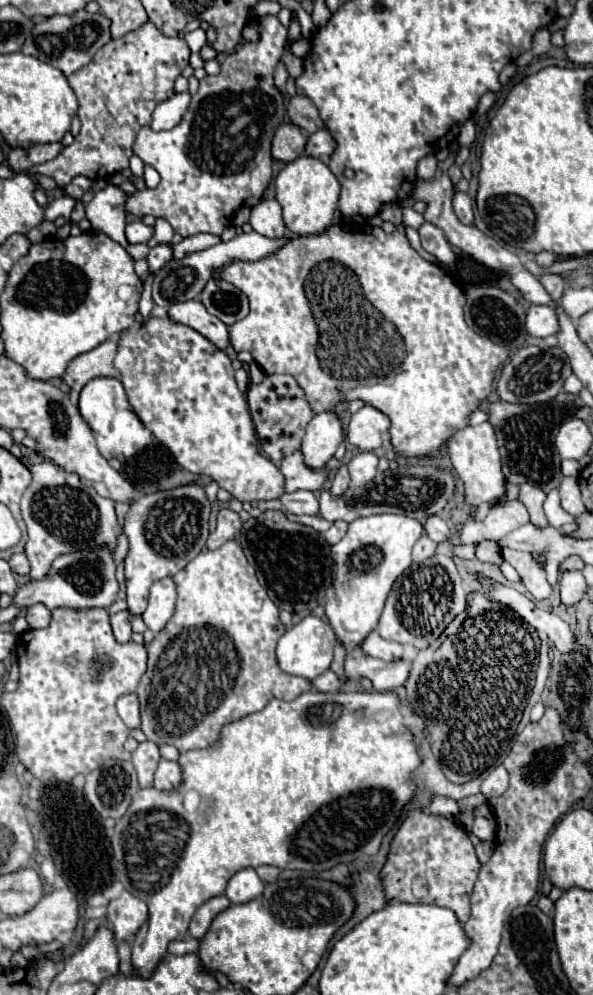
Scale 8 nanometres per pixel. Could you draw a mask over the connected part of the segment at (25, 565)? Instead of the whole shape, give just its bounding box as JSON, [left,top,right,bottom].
[8,553,30,575]

